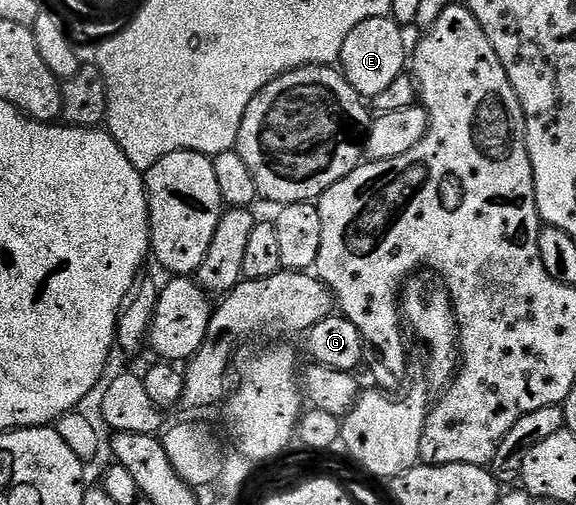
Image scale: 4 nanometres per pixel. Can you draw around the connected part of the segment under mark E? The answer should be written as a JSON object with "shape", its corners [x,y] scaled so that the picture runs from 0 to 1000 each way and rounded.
{"shape":[[[679,32],[641,36],[627,44],[627,51],[613,57],[613,67],[599,75],[599,91],[592,99],[587,125],[592,129],[595,152],[632,194],[648,194],[672,176],[691,150],[701,149],[710,127],[710,87],[700,73],[701,50],[688,44]]]}

